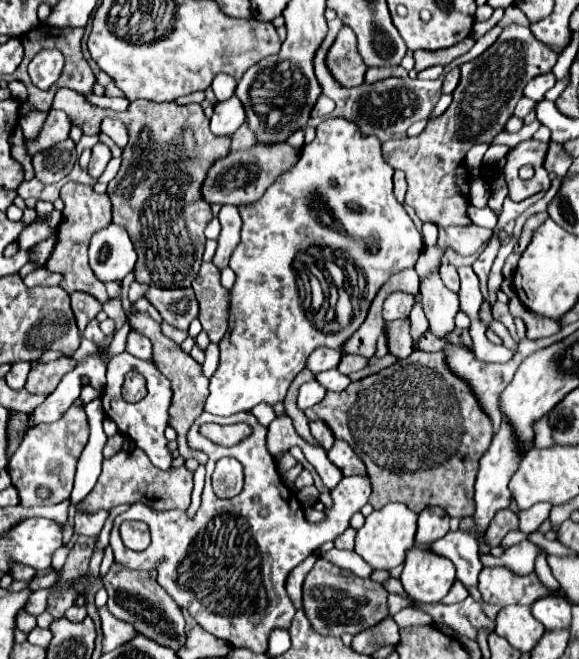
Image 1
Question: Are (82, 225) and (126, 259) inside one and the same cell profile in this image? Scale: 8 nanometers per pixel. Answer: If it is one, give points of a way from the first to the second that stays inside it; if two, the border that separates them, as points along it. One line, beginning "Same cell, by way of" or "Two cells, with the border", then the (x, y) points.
Two cells, with the border (103, 282), (94, 275), (90, 267), (89, 244), (92, 237), (98, 231), (113, 224)

